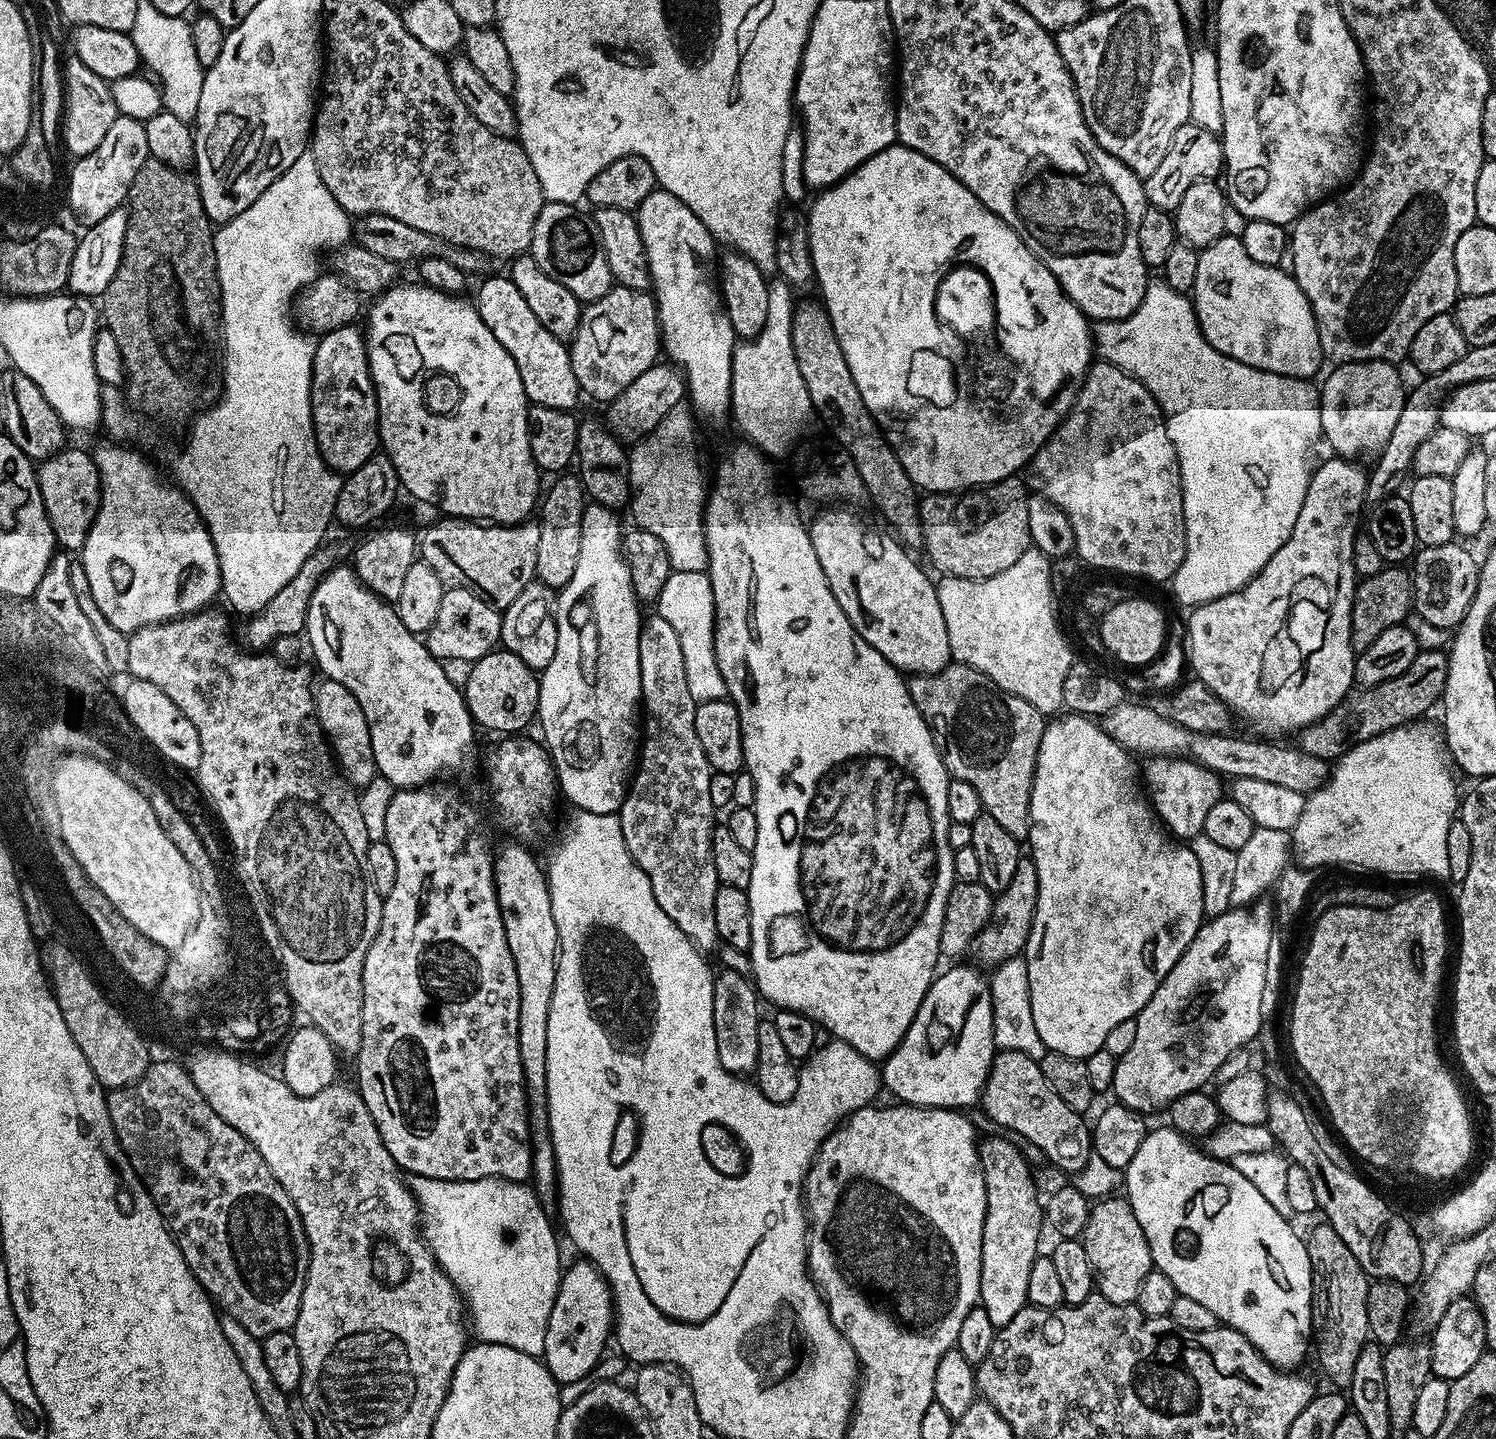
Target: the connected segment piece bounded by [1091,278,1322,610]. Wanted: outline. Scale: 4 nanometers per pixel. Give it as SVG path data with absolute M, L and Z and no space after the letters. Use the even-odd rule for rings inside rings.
M1162 278L1149 279L1146 286L1146 294L1142 298L1142 302L1138 306L1138 310L1134 310L1134 314L1130 314L1121 320L1098 320L1091 325L1092 343L1094 352L1101 361L1118 366L1118 370L1122 370L1126 374L1130 374L1136 380L1142 382L1142 386L1146 386L1146 390L1150 390L1150 394L1158 402L1158 406L1164 412L1164 421L1166 421L1166 430L1170 434L1170 442L1176 448L1178 454L1178 466L1180 467L1180 477L1182 478L1182 502L1184 503L1184 525L1186 526L1186 554L1182 566L1178 566L1178 570L1172 575L1170 587L1176 595L1176 600L1180 604L1185 604L1185 609L1191 610L1197 608L1200 604L1210 602L1214 598L1222 598L1226 594L1230 594L1234 590L1238 590L1242 586L1246 586L1246 582L1250 582L1262 570L1262 566L1266 566L1266 562L1270 562L1270 558L1274 558L1274 554L1278 554L1278 546L1282 546L1282 542L1286 542L1286 538L1290 538L1290 530L1294 530L1294 522L1298 522L1298 510L1302 510L1302 502L1306 498L1306 490L1308 483L1314 471L1314 459L1312 460L1312 447L1316 444L1316 439L1319 441L1322 436L1322 414L1320 413L1320 394L1317 385L1311 379L1300 379L1298 377L1288 377L1282 374L1268 373L1266 370L1252 369L1248 365L1243 365L1242 362L1236 361L1232 357L1228 357L1224 353L1220 353L1206 340L1199 326L1199 320L1196 317L1195 306L1193 301L1189 299L1183 292L1176 292Z

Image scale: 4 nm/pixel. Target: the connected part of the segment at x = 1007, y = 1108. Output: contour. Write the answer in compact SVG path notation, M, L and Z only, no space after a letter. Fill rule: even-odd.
M997 1051L979 1103L984 1104L985 1114L998 1127L1005 1128L1000 1130L1013 1132L1008 1133L1013 1137L1021 1136L1022 1139L1029 1140L1054 1167L1061 1168L1064 1172L1080 1172L1094 1154L1089 1125L1084 1125L1085 1117L1070 1110L1070 1106L1066 1106L1066 1102L1062 1102L1062 1098L1054 1094L1050 1082L1046 1082L1042 1074L1040 1061L1024 1052Z

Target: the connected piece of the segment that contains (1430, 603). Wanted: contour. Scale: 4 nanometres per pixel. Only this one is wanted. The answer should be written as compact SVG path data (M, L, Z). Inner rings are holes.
M1459 543L1421 547L1410 564L1415 615L1420 615L1432 628L1455 629L1476 596L1480 564Z

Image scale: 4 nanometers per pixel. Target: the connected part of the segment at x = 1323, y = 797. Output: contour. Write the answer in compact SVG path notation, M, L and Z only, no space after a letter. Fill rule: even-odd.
M1413 722L1370 738L1335 761L1328 782L1307 797L1302 818L1291 833L1256 827L1249 841L1237 852L1215 844L1203 833L1196 836L1190 842L1190 847L1199 864L1203 915L1208 918L1220 916L1231 907L1247 907L1257 901L1267 887L1269 889L1275 885L1289 865L1291 848L1296 855L1295 863L1309 870L1317 870L1323 864L1353 864L1356 868L1389 872L1392 876L1400 876L1403 872L1421 872L1424 876L1447 878L1450 874L1450 858L1446 854L1446 834L1458 816L1458 795L1441 733L1424 723Z

